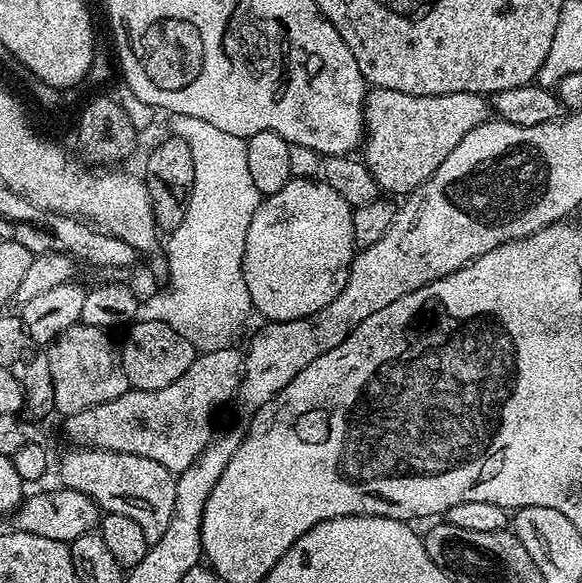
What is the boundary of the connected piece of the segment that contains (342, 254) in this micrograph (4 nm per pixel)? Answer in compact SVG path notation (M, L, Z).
M289 180L287 186L279 190L279 194L262 199L251 218L251 226L247 226L243 274L253 307L266 316L266 321L298 320L323 310L323 306L339 298L349 277L349 267L353 265L357 248L353 225L354 207L344 200L338 190L317 180Z

